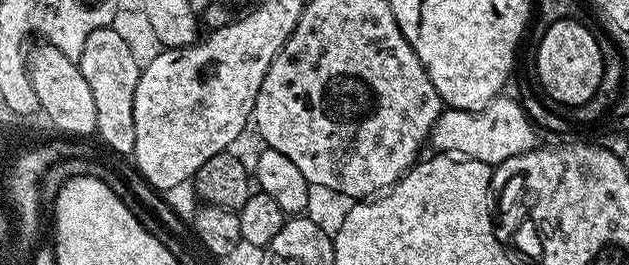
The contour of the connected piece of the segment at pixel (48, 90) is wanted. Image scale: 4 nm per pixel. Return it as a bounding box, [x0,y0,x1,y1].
[27,43,96,137]

